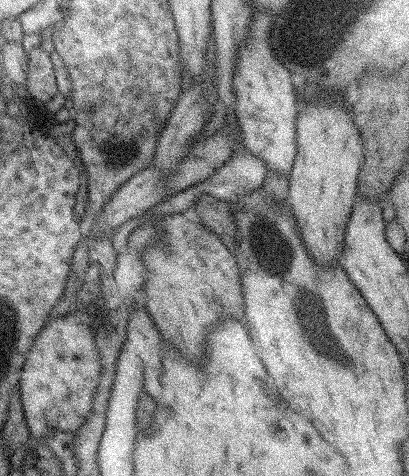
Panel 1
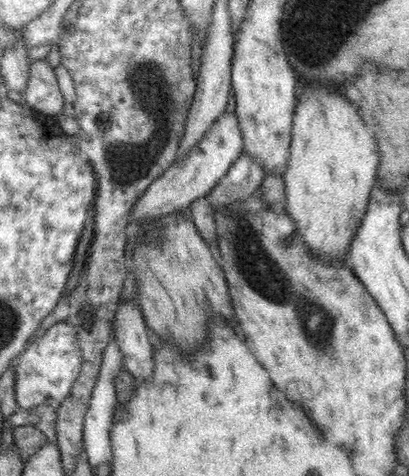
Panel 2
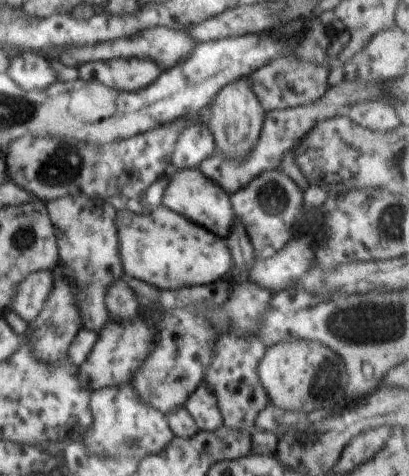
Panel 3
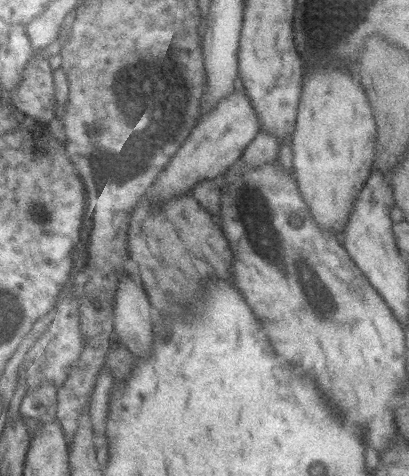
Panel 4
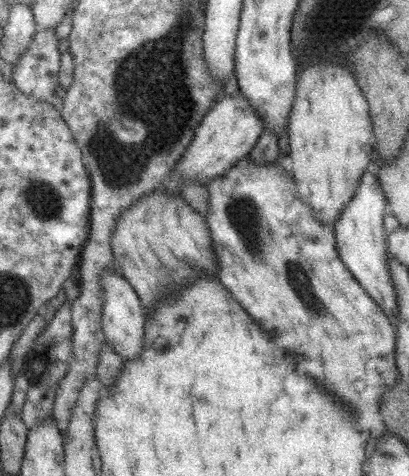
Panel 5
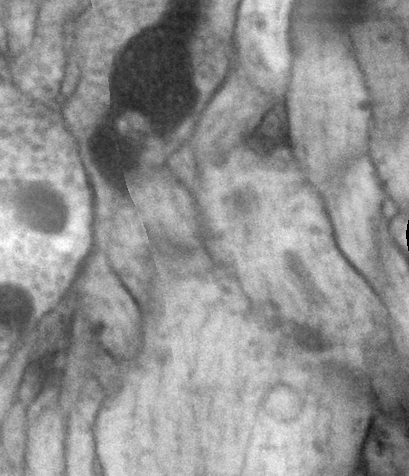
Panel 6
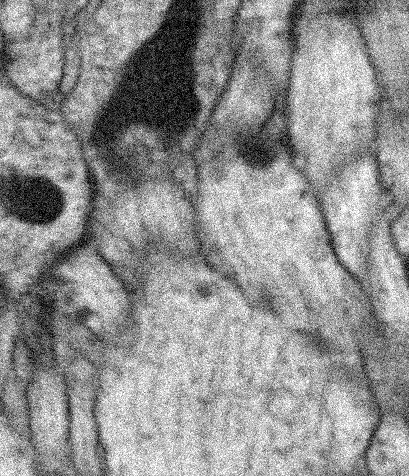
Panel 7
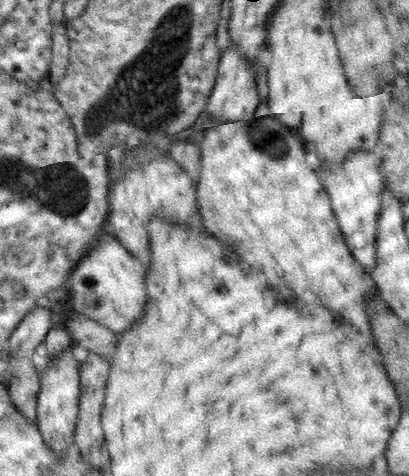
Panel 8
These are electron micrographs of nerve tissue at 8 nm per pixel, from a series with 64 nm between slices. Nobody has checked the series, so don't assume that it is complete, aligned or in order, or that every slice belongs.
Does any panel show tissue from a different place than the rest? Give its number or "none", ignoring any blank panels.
3

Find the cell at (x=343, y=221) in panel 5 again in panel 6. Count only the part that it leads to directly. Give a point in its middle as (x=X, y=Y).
(x=355, y=209)

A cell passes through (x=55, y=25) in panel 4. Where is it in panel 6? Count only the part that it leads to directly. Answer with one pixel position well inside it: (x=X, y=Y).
(x=53, y=11)

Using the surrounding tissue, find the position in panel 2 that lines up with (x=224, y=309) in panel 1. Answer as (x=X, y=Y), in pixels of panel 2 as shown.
(x=225, y=333)

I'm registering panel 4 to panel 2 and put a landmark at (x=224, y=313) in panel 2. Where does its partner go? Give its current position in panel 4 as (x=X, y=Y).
(x=236, y=294)

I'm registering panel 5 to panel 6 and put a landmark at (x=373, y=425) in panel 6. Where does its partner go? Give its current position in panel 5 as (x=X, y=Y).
(x=374, y=436)

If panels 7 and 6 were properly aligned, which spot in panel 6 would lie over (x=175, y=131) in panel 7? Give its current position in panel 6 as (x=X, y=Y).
(x=172, y=118)

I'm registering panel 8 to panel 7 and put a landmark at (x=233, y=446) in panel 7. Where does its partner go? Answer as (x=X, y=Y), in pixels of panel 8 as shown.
(x=233, y=447)

